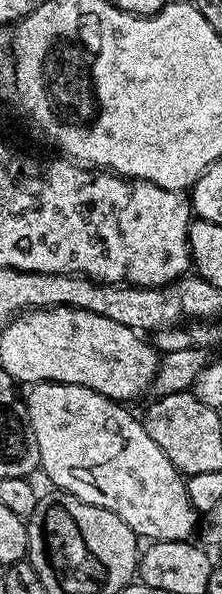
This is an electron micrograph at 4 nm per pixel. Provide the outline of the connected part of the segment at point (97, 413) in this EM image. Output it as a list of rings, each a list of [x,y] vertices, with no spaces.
[[[34,383],[28,391],[29,420],[35,441],[39,441],[40,470],[45,471],[54,488],[115,513],[142,540],[184,543],[194,538],[199,512],[188,499],[186,480],[167,461],[167,453],[151,441],[144,422],[138,416],[136,419],[124,402],[70,383]]]

